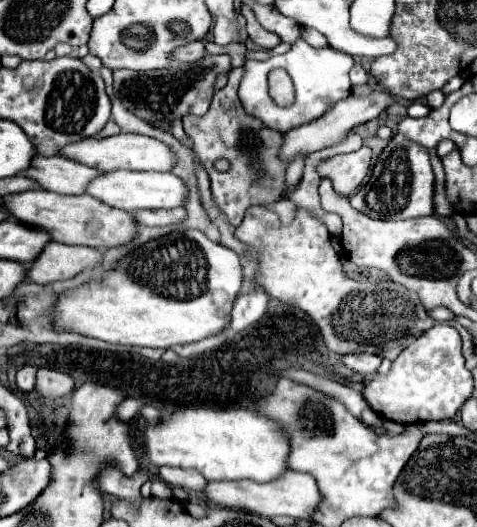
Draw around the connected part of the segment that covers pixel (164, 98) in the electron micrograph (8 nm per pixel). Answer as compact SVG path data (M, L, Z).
M207 55L201 63L181 63L169 69L159 71L129 71L129 69L115 69L113 71L113 91L119 95L129 111L151 123L157 129L169 131L173 119L185 115L205 115L213 97L213 83L219 73L229 73L229 55Z

